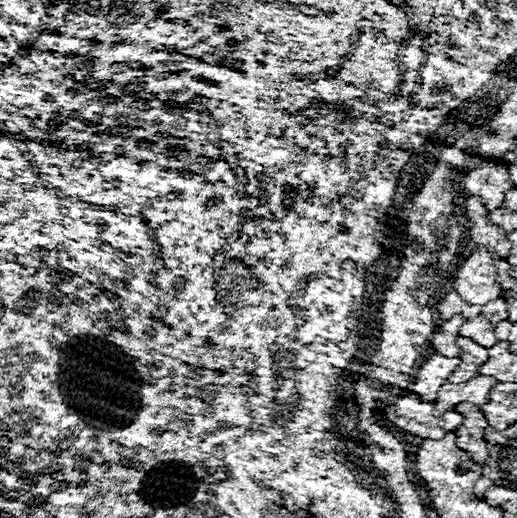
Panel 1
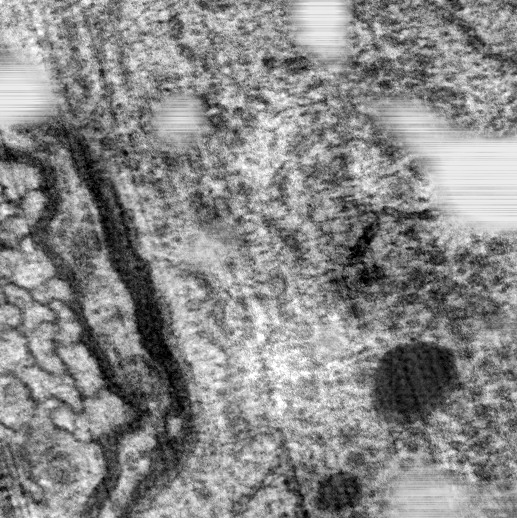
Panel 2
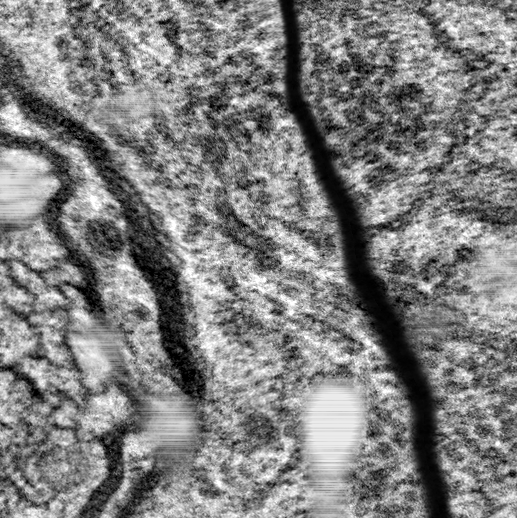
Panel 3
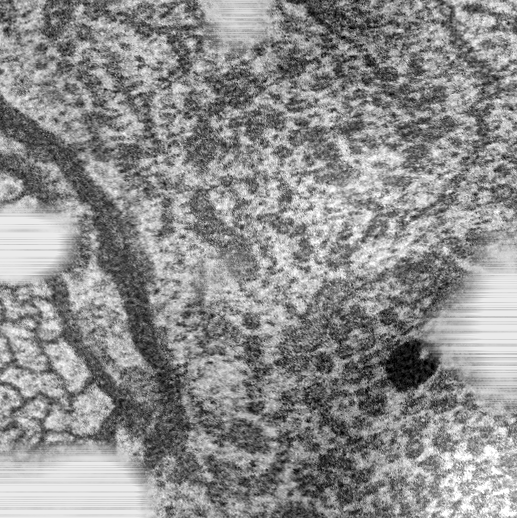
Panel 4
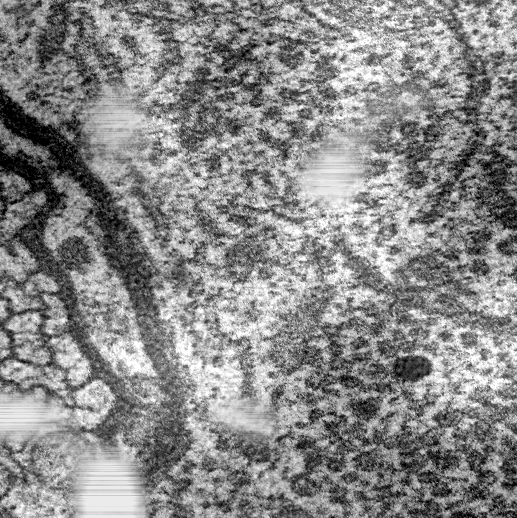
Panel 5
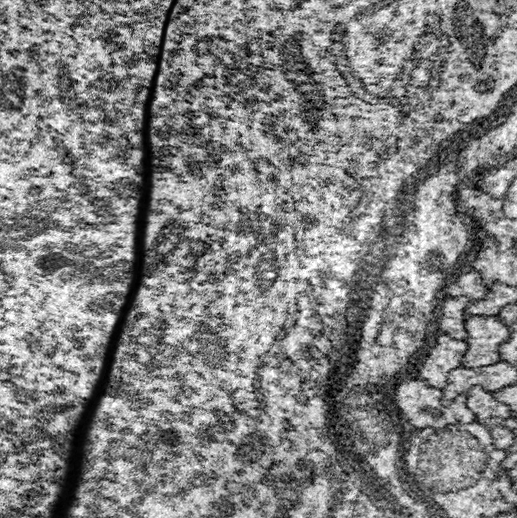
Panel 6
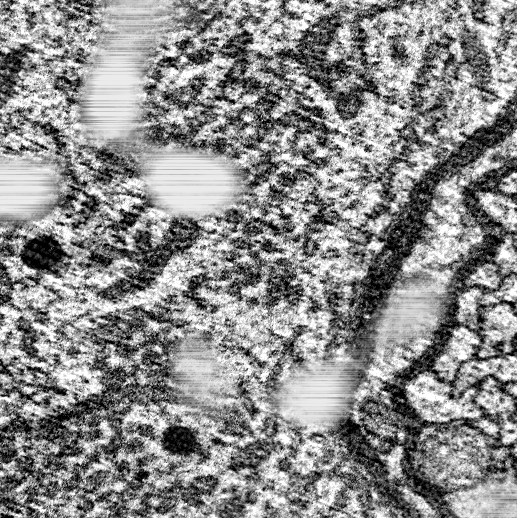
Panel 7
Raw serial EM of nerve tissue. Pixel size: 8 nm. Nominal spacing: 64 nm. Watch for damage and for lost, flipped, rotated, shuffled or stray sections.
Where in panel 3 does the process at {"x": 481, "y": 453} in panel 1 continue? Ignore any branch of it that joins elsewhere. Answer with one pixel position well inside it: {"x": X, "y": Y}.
{"x": 37, "y": 417}

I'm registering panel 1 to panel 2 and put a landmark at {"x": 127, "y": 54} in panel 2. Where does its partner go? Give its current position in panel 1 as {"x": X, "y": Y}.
{"x": 400, "y": 63}

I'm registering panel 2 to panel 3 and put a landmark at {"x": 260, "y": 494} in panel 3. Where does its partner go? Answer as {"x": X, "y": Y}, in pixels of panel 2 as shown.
{"x": 247, "y": 496}

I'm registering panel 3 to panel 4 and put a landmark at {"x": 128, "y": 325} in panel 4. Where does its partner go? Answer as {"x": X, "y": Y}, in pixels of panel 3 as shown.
{"x": 158, "y": 323}

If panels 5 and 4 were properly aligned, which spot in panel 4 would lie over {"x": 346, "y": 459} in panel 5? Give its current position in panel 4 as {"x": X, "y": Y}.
{"x": 354, "y": 457}

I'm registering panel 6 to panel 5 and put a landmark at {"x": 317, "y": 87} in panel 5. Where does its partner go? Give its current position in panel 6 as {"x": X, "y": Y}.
{"x": 178, "y": 81}

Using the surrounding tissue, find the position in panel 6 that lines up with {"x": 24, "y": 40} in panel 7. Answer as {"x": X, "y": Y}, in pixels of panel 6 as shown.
{"x": 38, "y": 37}

